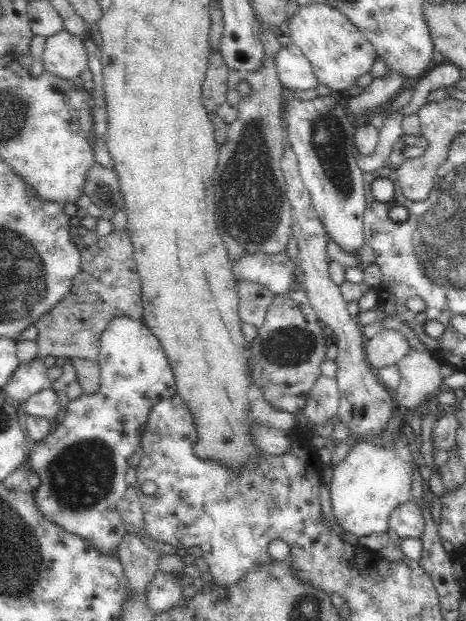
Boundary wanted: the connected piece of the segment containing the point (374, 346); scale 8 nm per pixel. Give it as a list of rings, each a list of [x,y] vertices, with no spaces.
[[[383,329],[372,339],[366,339],[364,351],[368,363],[376,371],[396,364],[404,355],[408,355],[408,351],[412,351],[412,346],[402,333],[394,329]]]

